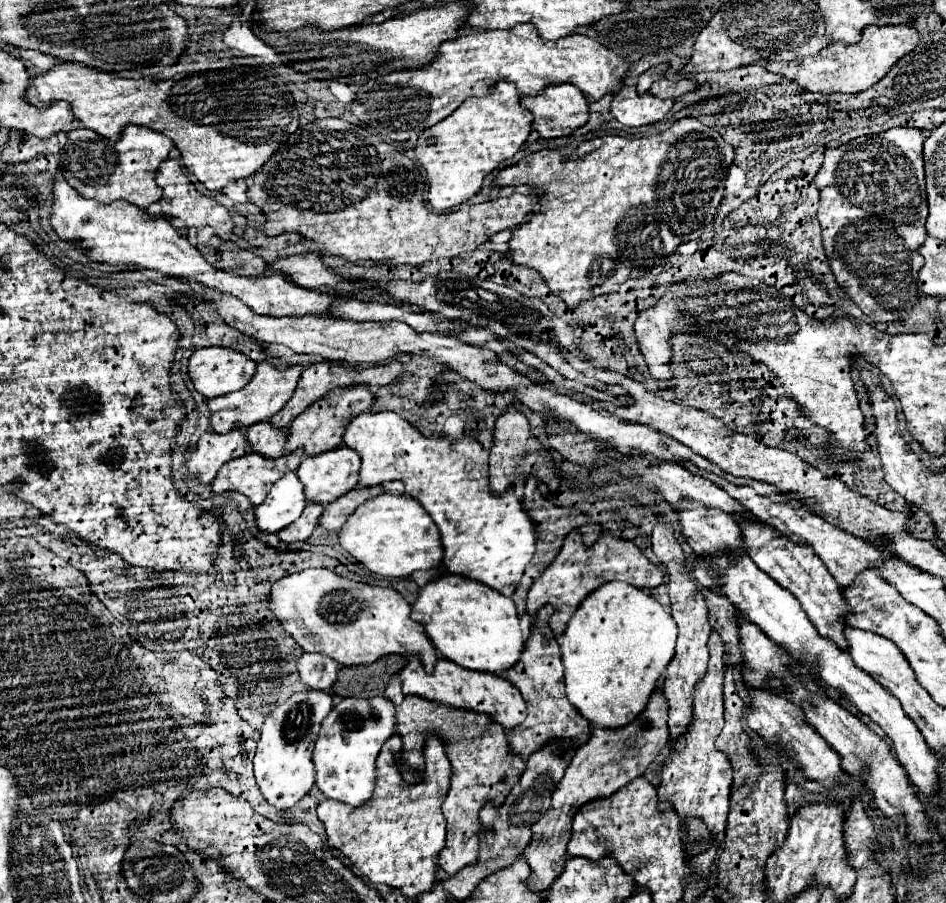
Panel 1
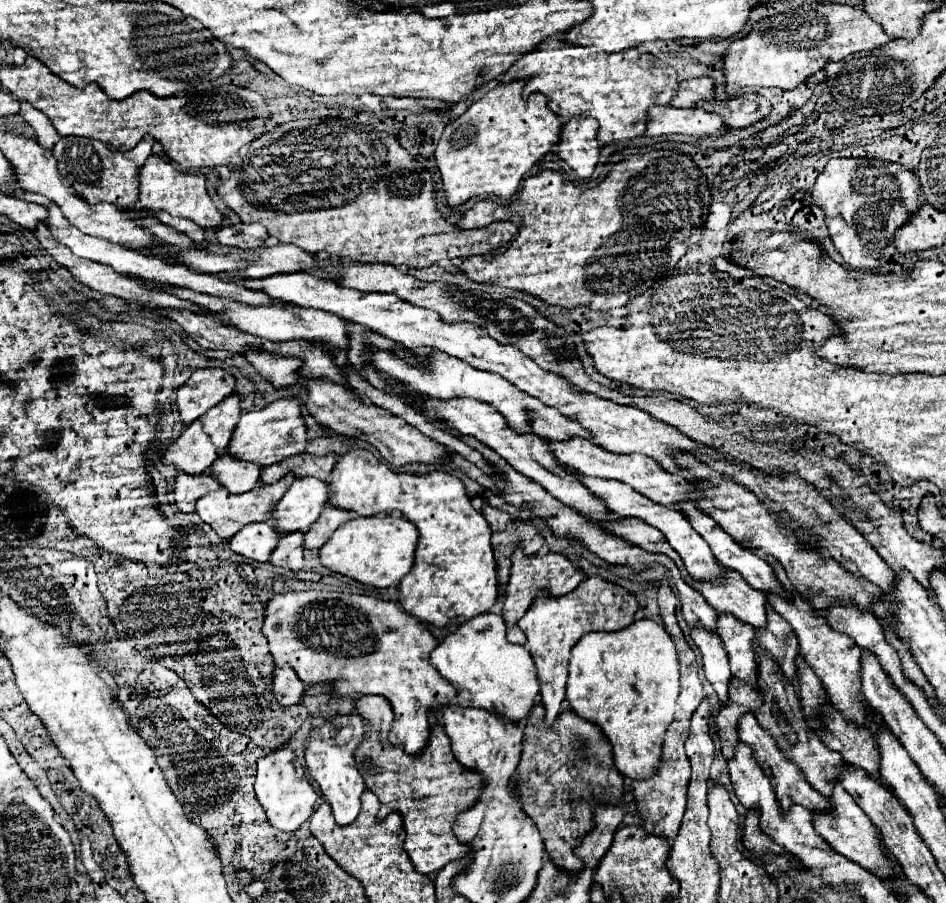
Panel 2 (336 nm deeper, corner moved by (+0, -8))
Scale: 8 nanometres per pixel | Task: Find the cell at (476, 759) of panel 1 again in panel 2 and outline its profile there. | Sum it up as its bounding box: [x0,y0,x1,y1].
[355,695,483,875]

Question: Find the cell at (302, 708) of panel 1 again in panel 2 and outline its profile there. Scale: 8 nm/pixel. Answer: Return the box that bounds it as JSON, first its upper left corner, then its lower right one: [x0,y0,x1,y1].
[254,745,317,833]

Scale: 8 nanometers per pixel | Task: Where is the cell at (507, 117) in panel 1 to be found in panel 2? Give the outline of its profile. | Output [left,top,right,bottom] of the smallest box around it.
[435,81,563,207]

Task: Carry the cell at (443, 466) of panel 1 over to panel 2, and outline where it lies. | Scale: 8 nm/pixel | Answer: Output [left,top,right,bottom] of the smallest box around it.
[331,449,499,627]

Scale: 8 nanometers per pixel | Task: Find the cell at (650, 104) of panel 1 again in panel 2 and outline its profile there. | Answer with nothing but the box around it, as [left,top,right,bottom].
[645,105,725,135]

